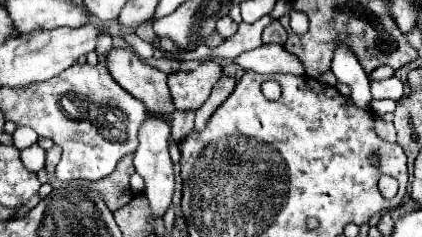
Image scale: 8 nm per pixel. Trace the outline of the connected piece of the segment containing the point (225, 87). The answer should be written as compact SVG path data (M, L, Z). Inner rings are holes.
M224 75L224 77L214 85L214 89L212 89L210 97L206 99L206 103L196 111L196 125L194 125L194 129L200 131L200 129L206 127L210 115L226 101L226 97L234 91L234 87L236 87L236 77L234 77L234 75Z

